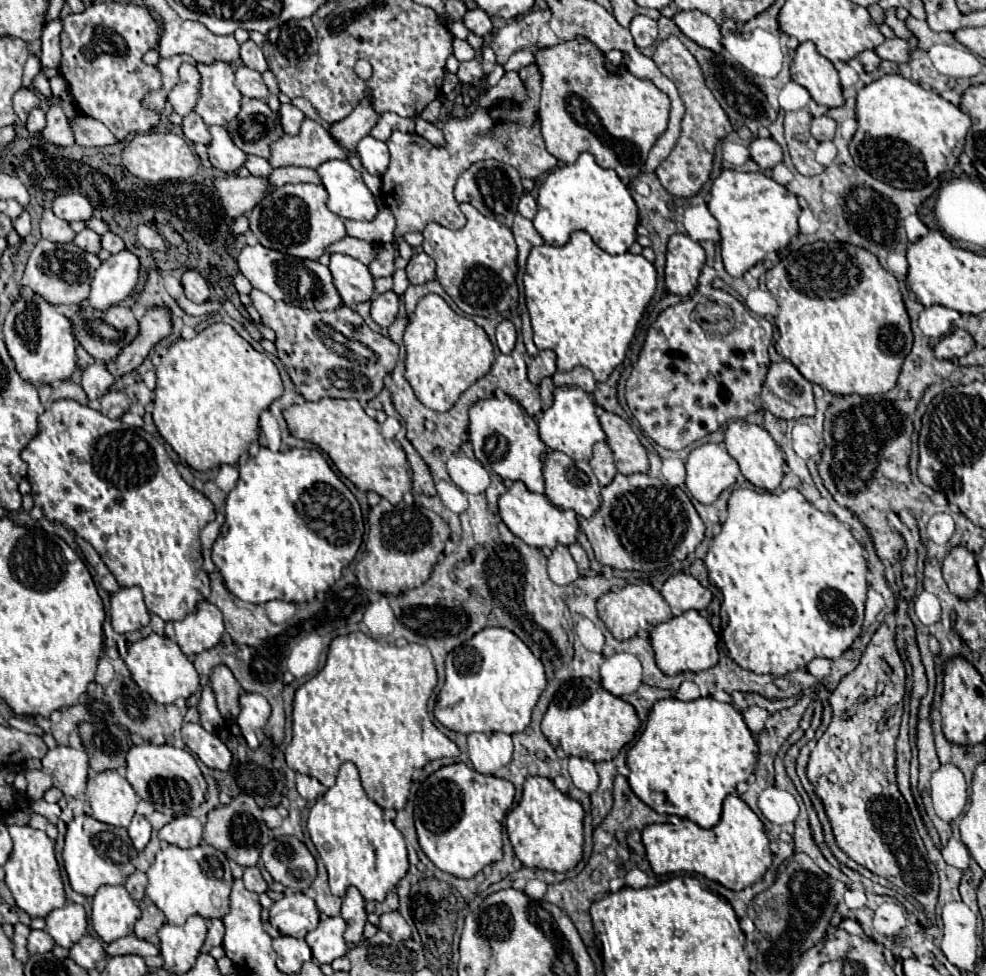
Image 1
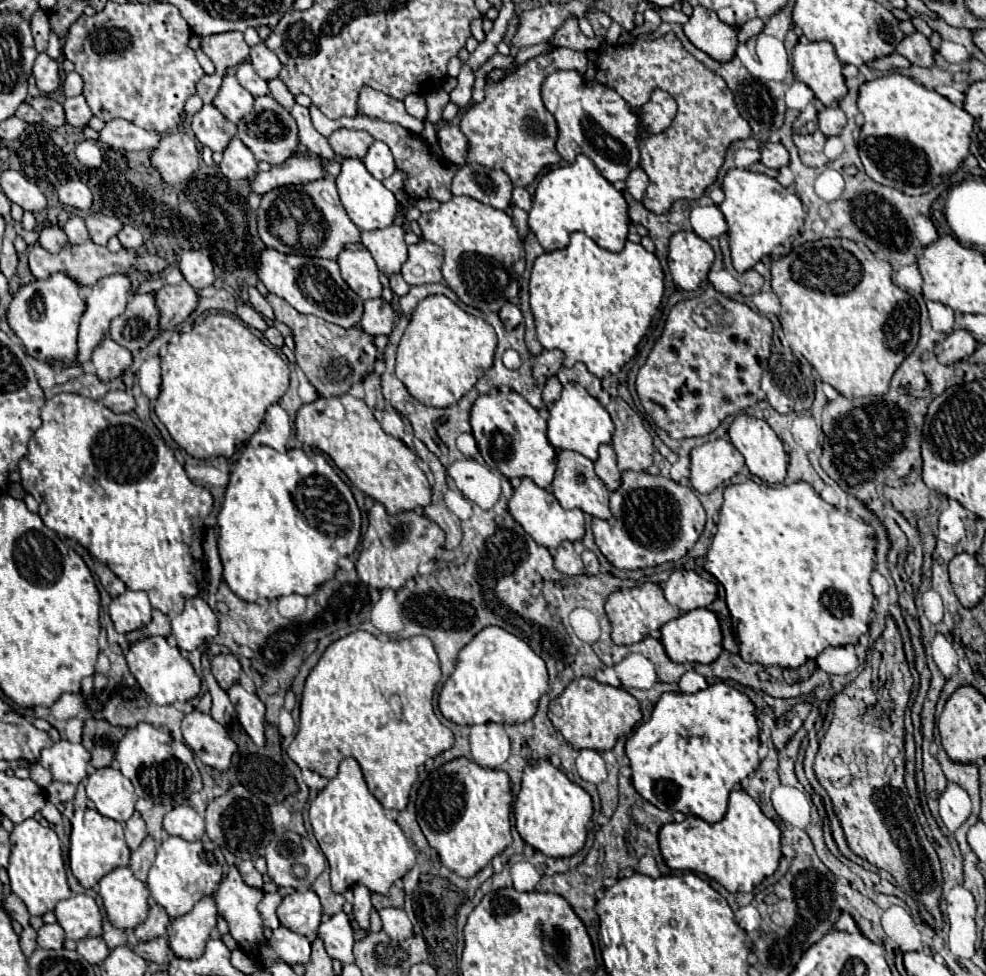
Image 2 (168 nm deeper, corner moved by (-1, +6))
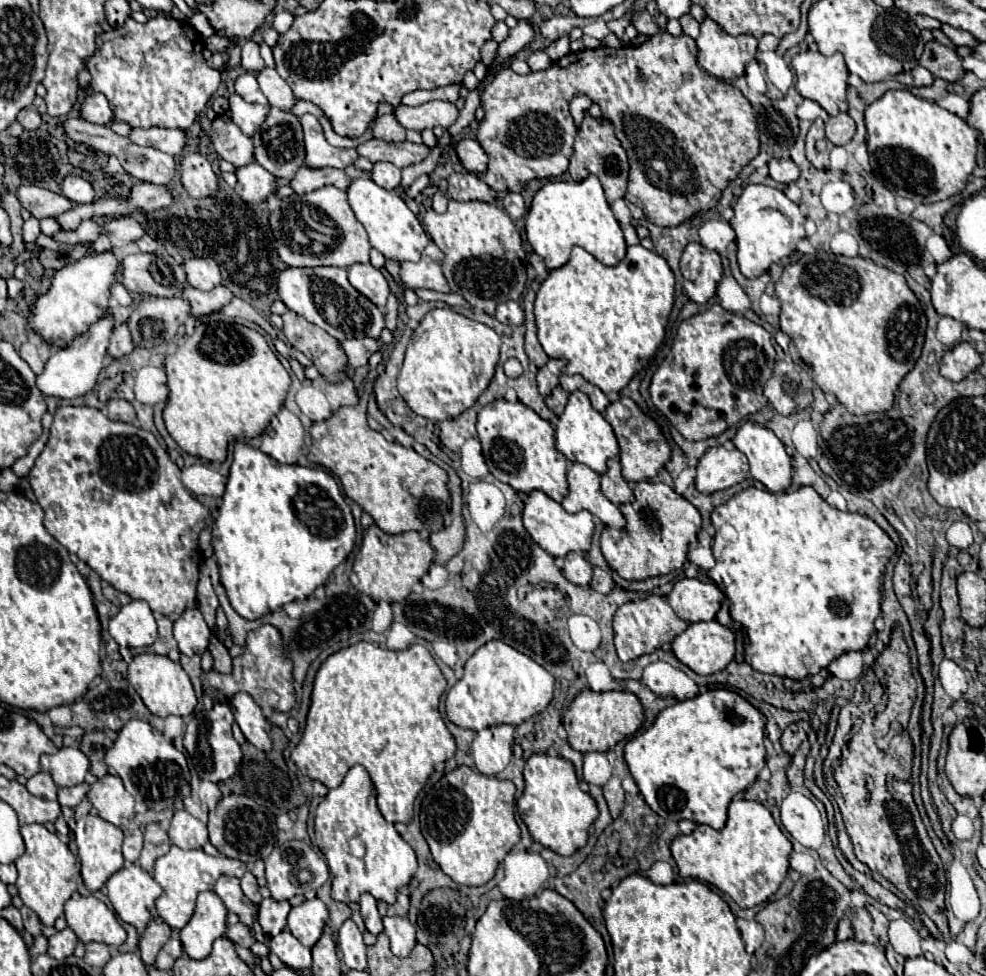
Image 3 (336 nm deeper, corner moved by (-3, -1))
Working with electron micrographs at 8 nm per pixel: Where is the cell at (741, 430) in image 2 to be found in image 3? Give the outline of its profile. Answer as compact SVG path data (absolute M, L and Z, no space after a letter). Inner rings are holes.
M747 421L737 429L733 445L747 455L751 475L769 491L777 493L791 487L791 459L769 427Z

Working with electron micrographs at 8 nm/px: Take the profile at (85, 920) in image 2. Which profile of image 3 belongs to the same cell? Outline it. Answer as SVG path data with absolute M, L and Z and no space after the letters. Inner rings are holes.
M75 893L65 903L67 927L81 943L105 943L119 947L125 941L125 929L119 925L115 913L95 897L81 897Z

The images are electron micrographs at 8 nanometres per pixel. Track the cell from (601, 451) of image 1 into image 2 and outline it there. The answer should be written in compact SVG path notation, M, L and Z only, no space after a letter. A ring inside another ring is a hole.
M611 446L599 448L599 458L595 460L595 472L605 482L609 492L615 492L621 486L621 472L615 462L615 452Z

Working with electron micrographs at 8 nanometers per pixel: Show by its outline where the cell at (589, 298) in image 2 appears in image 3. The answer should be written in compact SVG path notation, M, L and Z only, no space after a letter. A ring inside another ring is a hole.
M641 245L627 247L627 257L619 265L607 267L583 247L573 247L571 259L563 267L551 269L537 291L535 321L539 343L551 359L565 357L569 361L563 373L579 373L603 393L617 393L649 361L663 341L667 319L673 309L673 291L675 277L667 261L655 251L649 251Z

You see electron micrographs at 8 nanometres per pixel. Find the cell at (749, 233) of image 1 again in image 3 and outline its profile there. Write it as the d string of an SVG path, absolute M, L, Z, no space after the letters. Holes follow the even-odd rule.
M747 185L737 197L733 211L735 217L729 223L737 233L737 261L741 273L747 279L755 279L765 273L771 263L779 263L783 257L795 251L797 243L805 237L805 217L801 215L797 203L787 199L781 189L767 185Z

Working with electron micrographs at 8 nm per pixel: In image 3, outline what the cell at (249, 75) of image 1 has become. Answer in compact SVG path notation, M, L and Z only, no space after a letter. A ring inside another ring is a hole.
M243 73L235 81L235 91L249 103L259 103L259 105L269 105L267 97L261 93L261 87L255 79L253 73Z

